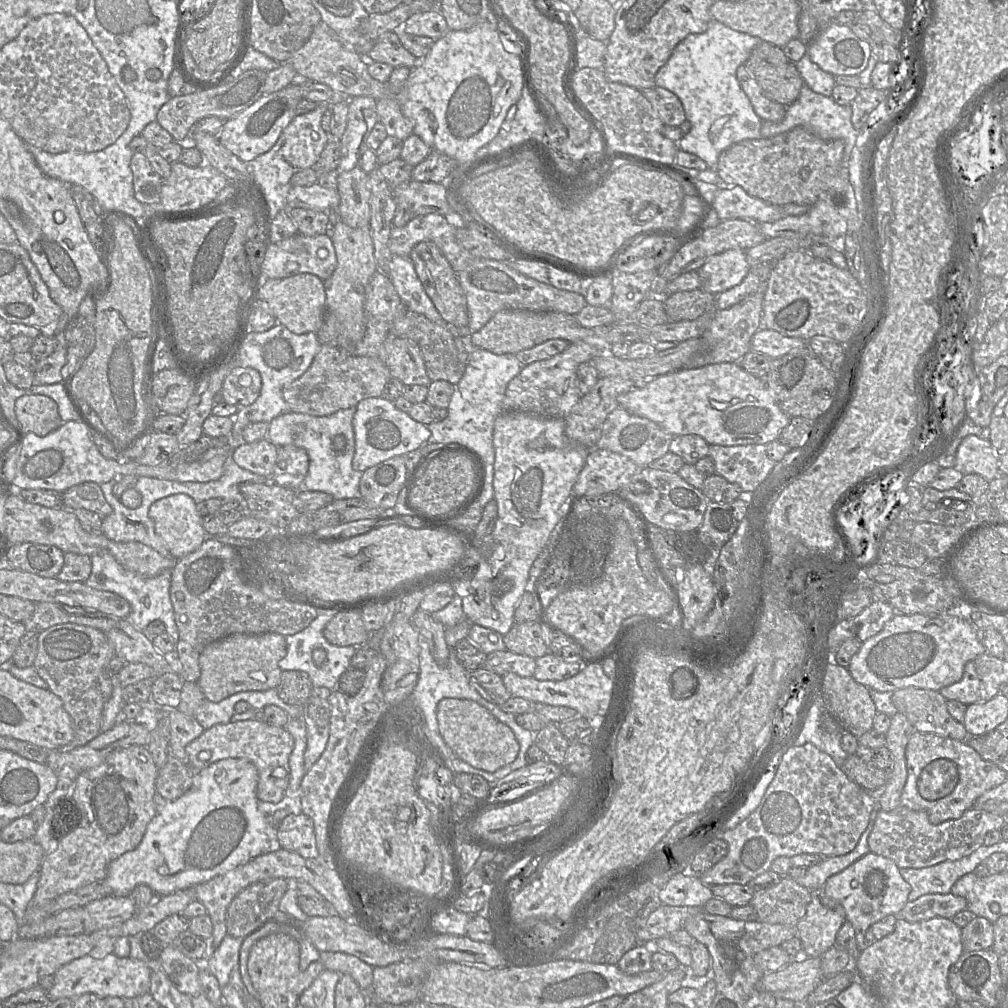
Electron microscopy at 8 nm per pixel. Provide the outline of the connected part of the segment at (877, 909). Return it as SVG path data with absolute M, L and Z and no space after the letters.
M870 851L843 871L829 877L823 890L827 897L843 906L846 920L854 928L859 951L862 951L865 949L867 930L888 915L899 915L908 902L911 886L903 879L894 861Z

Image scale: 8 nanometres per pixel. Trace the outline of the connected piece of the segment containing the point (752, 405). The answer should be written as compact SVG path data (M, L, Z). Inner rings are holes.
M722 362L701 368L684 368L656 377L650 383L635 387L618 397L618 405L632 414L647 418L673 436L695 434L709 445L767 444L778 438L790 418L776 404L769 393L765 379L760 379L746 370L738 362Z

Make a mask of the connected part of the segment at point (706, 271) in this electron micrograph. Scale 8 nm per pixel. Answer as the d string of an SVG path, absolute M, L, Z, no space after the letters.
M729 249L712 255L698 270L701 289L717 295L742 282L750 271L746 250Z

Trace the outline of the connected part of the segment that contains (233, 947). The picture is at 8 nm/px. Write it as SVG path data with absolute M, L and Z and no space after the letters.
M227 934L214 949L211 957L201 962L214 975L221 988L229 982L234 966L239 965L239 952L243 940L244 938L235 938Z

